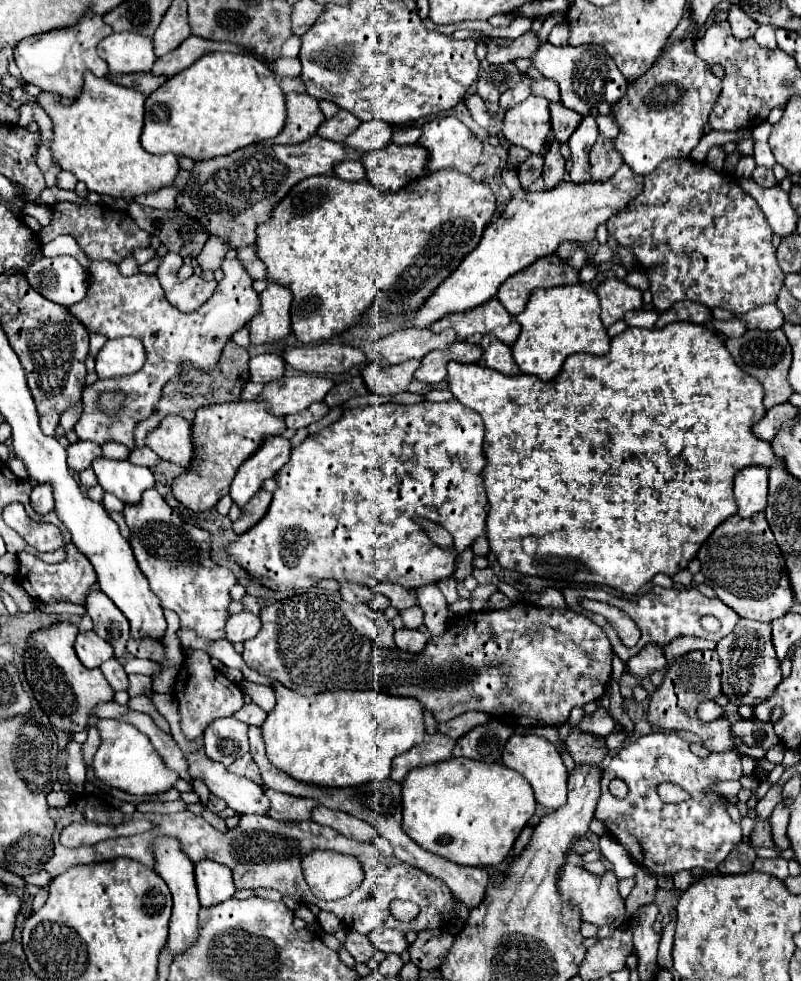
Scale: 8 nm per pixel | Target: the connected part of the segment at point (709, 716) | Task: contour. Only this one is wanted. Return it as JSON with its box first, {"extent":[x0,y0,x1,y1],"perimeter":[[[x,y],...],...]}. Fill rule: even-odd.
{"extent":[697,701,723,721],"perimeter":[[[703,701],[703,705],[697,707],[697,717],[699,717],[701,721],[715,721],[715,719],[719,719],[721,715],[723,715],[721,705],[717,705],[717,703],[713,703],[713,701]]]}

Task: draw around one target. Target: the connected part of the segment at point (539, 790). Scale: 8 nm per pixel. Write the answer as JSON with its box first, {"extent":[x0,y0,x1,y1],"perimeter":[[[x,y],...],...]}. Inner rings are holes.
{"extent":[501,735,569,811],"perimeter":[[[511,735],[501,759],[503,759],[503,765],[507,765],[509,769],[515,769],[531,783],[539,805],[543,805],[549,811],[555,811],[565,805],[569,773],[567,773],[563,759],[553,743],[549,743],[547,739],[537,737],[537,735]]]}

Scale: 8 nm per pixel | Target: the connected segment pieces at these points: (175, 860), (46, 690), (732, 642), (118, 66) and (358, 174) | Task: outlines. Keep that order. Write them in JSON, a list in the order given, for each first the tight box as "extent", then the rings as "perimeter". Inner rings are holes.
[{"extent":[153,835,201,955],"perimeter":[[[161,835],[153,841],[153,857],[155,857],[155,871],[165,879],[165,883],[173,895],[173,913],[171,913],[171,921],[169,921],[169,941],[167,943],[173,949],[173,953],[179,955],[189,945],[193,945],[193,941],[197,939],[197,913],[199,913],[201,905],[197,899],[193,863],[183,853],[179,841],[173,837],[165,837],[165,835]]]},{"extent":[23,621,113,733],"perimeter":[[[59,621],[49,627],[33,631],[27,639],[23,653],[25,677],[29,687],[33,689],[37,703],[47,713],[53,727],[67,729],[69,733],[77,733],[87,727],[91,709],[97,703],[107,703],[113,699],[113,689],[105,681],[101,669],[87,669],[75,655],[73,643],[77,635],[79,635],[77,625],[69,621]]]},{"extent":[715,621,781,707],"perimeter":[[[741,621],[733,637],[723,637],[715,647],[721,659],[721,693],[735,705],[755,707],[757,703],[769,699],[775,687],[781,683],[779,661],[771,645],[771,623]]]},{"extent":[99,33,157,75],"perimeter":[[[111,33],[99,43],[99,55],[107,61],[111,75],[151,71],[157,59],[153,41],[139,33]]]},{"extent":[335,161,365,181],"perimeter":[[[341,161],[335,165],[335,175],[345,181],[363,181],[365,179],[365,167],[361,161]]]}]

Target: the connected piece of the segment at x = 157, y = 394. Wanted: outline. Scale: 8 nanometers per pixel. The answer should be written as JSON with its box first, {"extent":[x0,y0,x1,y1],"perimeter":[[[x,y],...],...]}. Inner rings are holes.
{"extent":[69,259,261,447],"perimeter":[[[225,259],[221,271],[225,277],[219,281],[215,293],[199,309],[183,313],[165,299],[165,291],[161,289],[155,275],[137,273],[133,277],[123,277],[119,275],[119,267],[115,263],[91,261],[91,283],[87,297],[69,307],[69,311],[87,327],[87,331],[103,333],[108,339],[124,336],[141,339],[147,351],[147,361],[143,369],[131,373],[129,377],[113,377],[113,381],[99,379],[91,387],[83,389],[85,409],[75,425],[75,433],[79,439],[93,441],[97,445],[103,445],[107,441],[125,443],[127,447],[133,445],[135,423],[153,413],[157,401],[161,399],[163,385],[171,377],[179,375],[179,365],[187,363],[199,369],[211,369],[211,365],[219,361],[219,353],[225,347],[225,341],[229,341],[237,329],[251,321],[251,317],[261,307],[259,295],[253,289],[253,279],[239,259]],[[111,383],[119,383],[119,387],[113,389],[119,389],[125,395],[125,403],[119,409],[117,417],[107,415],[99,409],[99,397],[105,391],[111,391]]]}

